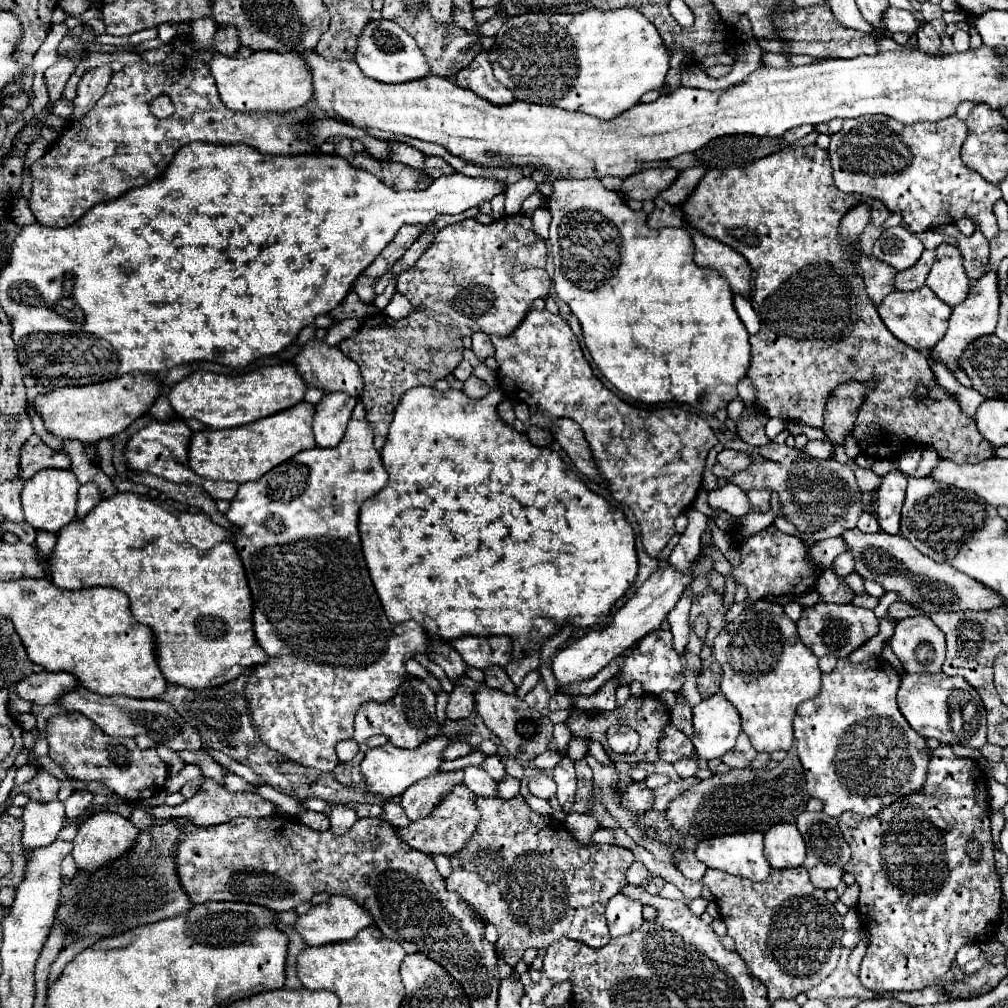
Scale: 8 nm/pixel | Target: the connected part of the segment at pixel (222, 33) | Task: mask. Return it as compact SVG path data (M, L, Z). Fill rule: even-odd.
M228 27L228 29L218 29L216 31L216 39L214 39L214 49L218 53L224 55L232 55L234 51L238 51L238 37L236 37L236 29Z

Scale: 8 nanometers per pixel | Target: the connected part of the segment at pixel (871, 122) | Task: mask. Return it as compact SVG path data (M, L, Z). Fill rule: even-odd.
M956 115L946 117L936 123L914 123L902 125L890 117L858 117L844 121L842 131L830 135L828 155L834 169L836 187L844 193L864 193L868 197L880 199L890 211L900 211L908 229L912 233L930 231L942 225L956 223L958 219L970 219L984 237L996 237L998 225L994 215L994 203L1002 199L996 185L984 181L976 171L968 169L960 159L960 147L966 141L966 123Z

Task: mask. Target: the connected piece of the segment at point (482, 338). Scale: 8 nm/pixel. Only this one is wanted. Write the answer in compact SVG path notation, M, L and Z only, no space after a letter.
M474 333L474 335L472 335L472 351L476 353L478 359L484 361L486 357L494 355L496 349L492 349L492 341L490 341L488 335L484 335L484 333Z

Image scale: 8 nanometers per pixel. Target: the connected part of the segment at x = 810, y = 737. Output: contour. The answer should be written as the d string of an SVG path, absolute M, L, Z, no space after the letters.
M840 659L832 673L822 675L822 691L814 699L804 701L796 711L794 737L798 739L798 757L804 767L806 789L824 803L824 813L830 817L840 817L846 811L874 817L880 809L892 805L892 801L916 793L926 781L932 751L926 739L904 721L896 705L900 675L884 663L882 659L870 659L868 663L848 665Z

